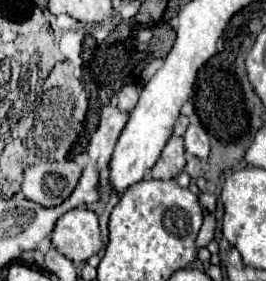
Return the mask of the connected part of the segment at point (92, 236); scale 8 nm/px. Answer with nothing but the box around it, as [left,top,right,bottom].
[50,207,104,263]

